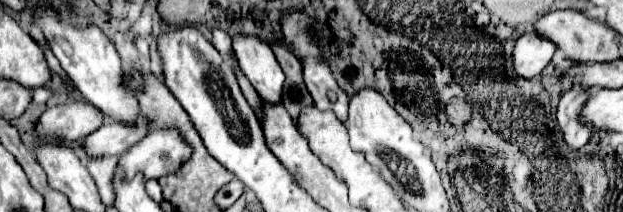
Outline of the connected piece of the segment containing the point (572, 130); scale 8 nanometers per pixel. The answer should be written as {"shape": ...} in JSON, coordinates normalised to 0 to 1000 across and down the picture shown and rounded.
{"shape":[[[920,406],[913,415],[894,500],[894,613],[904,642],[904,670],[917,698],[917,708],[929,708],[933,689],[942,679],[945,642],[949,642],[949,604],[929,575],[929,519],[942,472],[942,434],[933,406]]]}

